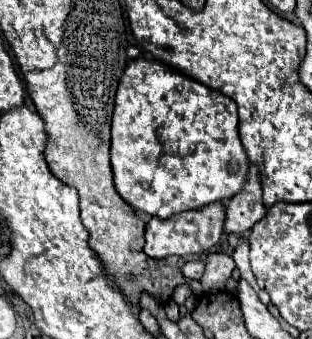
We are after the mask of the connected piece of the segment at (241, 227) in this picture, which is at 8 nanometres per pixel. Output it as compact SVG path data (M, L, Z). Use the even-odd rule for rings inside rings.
M257 166L249 168L247 182L239 194L235 194L229 200L227 206L227 220L225 220L225 232L247 232L265 216L267 208L261 200L261 184L259 184L259 172Z

